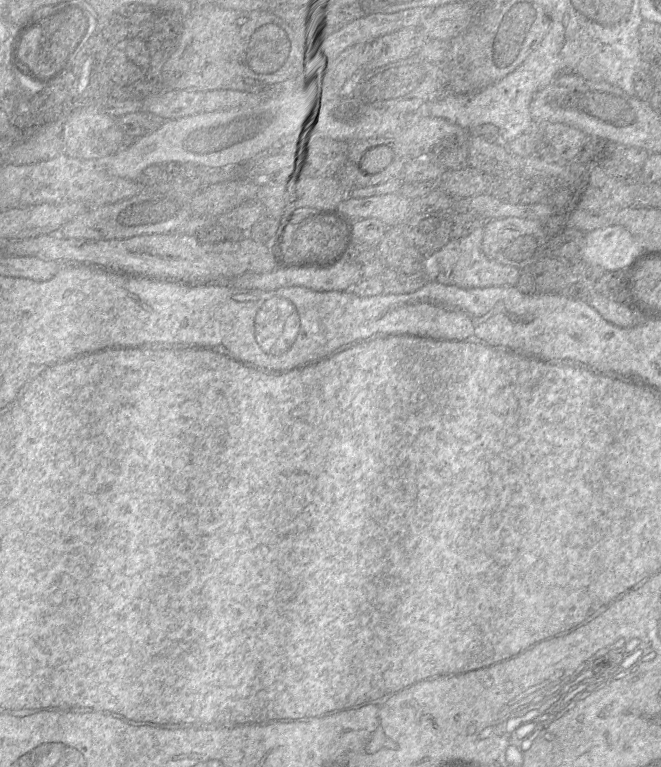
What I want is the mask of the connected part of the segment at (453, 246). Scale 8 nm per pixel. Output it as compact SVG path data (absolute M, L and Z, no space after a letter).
M483 227L469 235L450 240L443 248L425 258L423 272L434 281L464 289L494 286L516 286L521 270L488 258L482 250Z

